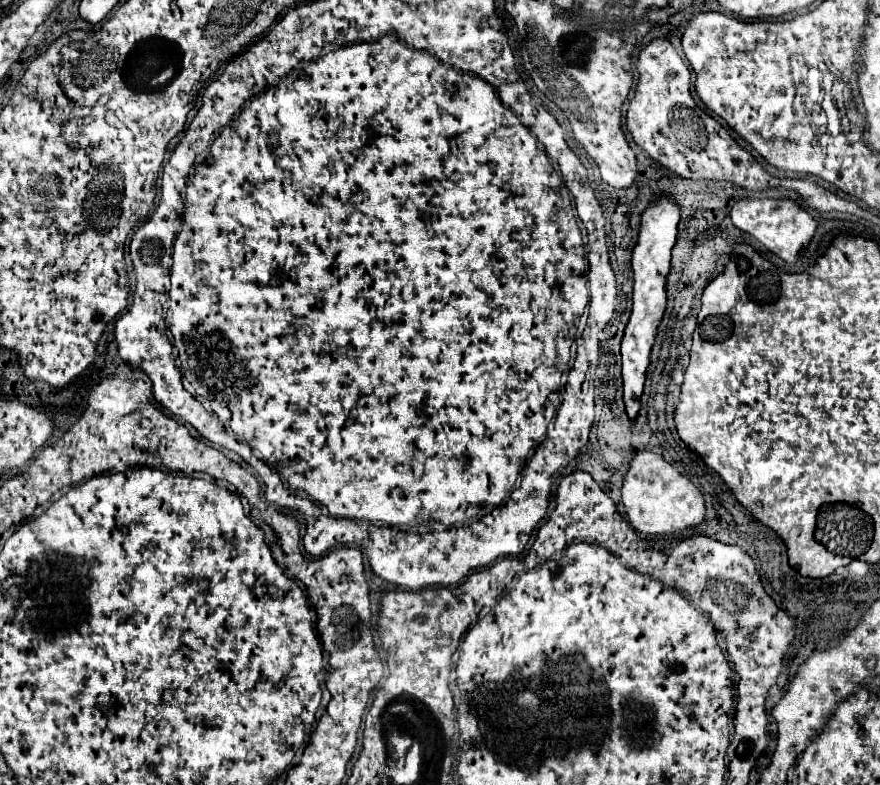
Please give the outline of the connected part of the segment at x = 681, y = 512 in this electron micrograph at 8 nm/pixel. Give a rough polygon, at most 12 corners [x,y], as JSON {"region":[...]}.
{"region":[[652,451],[622,487],[630,525],[670,535],[706,519],[702,493]]}

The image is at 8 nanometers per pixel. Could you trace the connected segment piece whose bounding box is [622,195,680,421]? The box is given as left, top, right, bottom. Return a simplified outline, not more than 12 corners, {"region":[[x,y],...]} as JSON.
{"region":[[672,197],[652,203],[632,251],[634,307],[622,339],[626,413],[640,411],[678,237]]}

